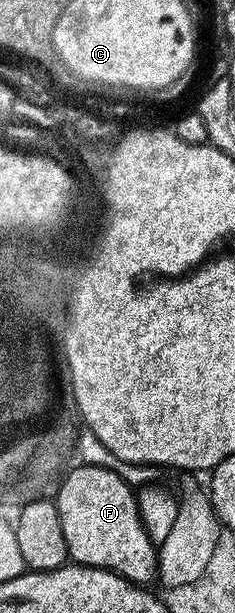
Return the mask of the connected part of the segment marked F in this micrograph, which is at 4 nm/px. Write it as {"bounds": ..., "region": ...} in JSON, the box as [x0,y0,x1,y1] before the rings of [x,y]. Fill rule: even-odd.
{"bounds":[54,463,157,587],"region":[[[98,463],[69,468],[54,498],[66,535],[68,556],[75,564],[109,569],[144,587],[157,576],[157,546],[140,517],[137,490],[112,469]]]}

